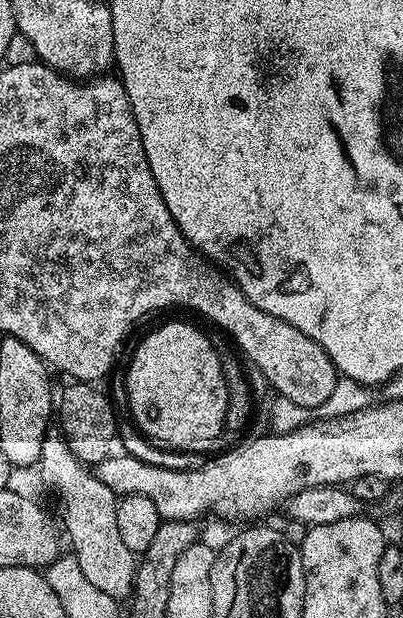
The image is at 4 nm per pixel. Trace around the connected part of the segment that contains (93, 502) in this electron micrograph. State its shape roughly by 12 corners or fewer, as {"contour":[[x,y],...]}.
{"contour":[[47,437],[35,471],[53,487],[91,585],[128,600],[137,573],[119,497]]}

